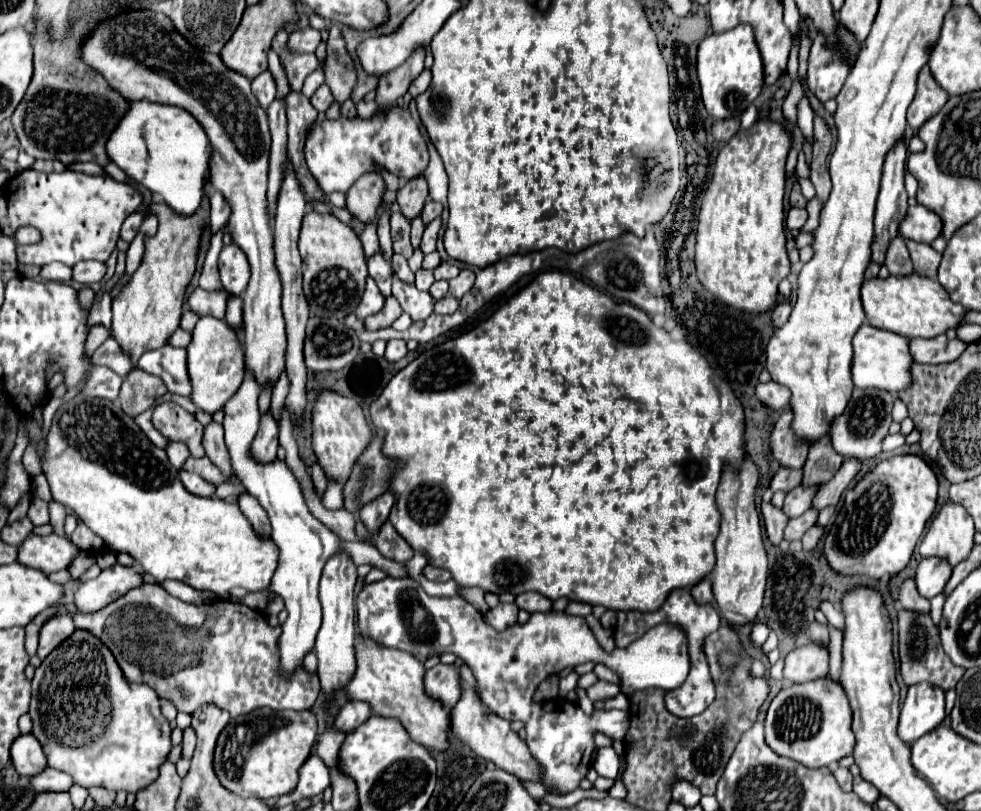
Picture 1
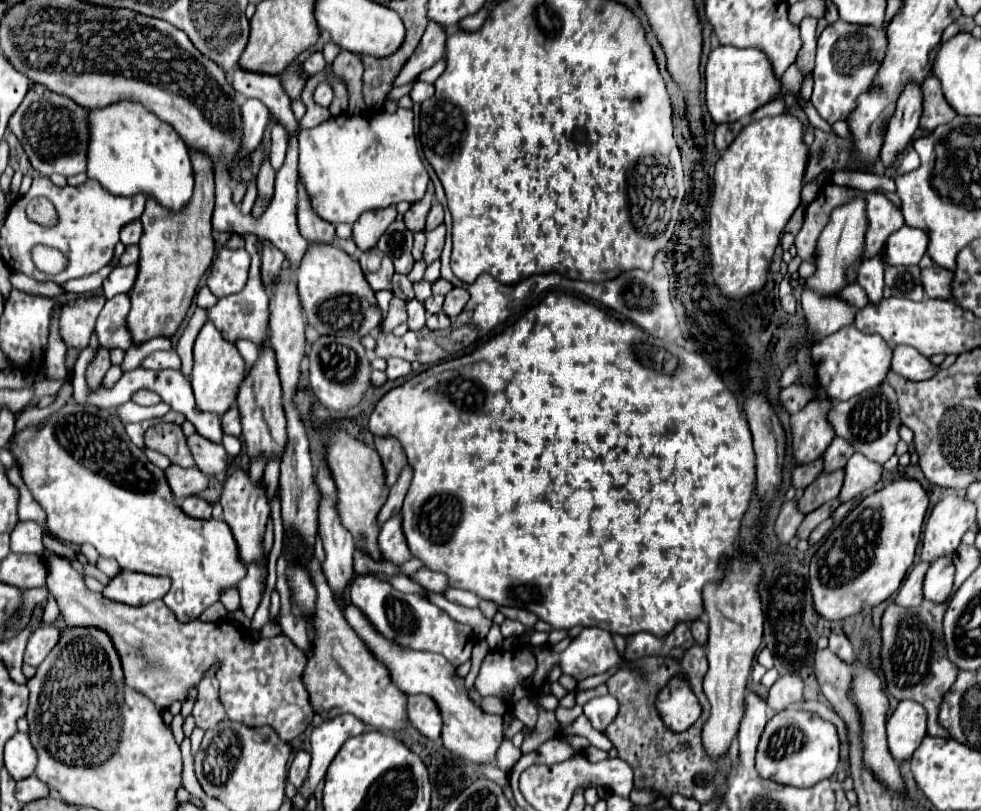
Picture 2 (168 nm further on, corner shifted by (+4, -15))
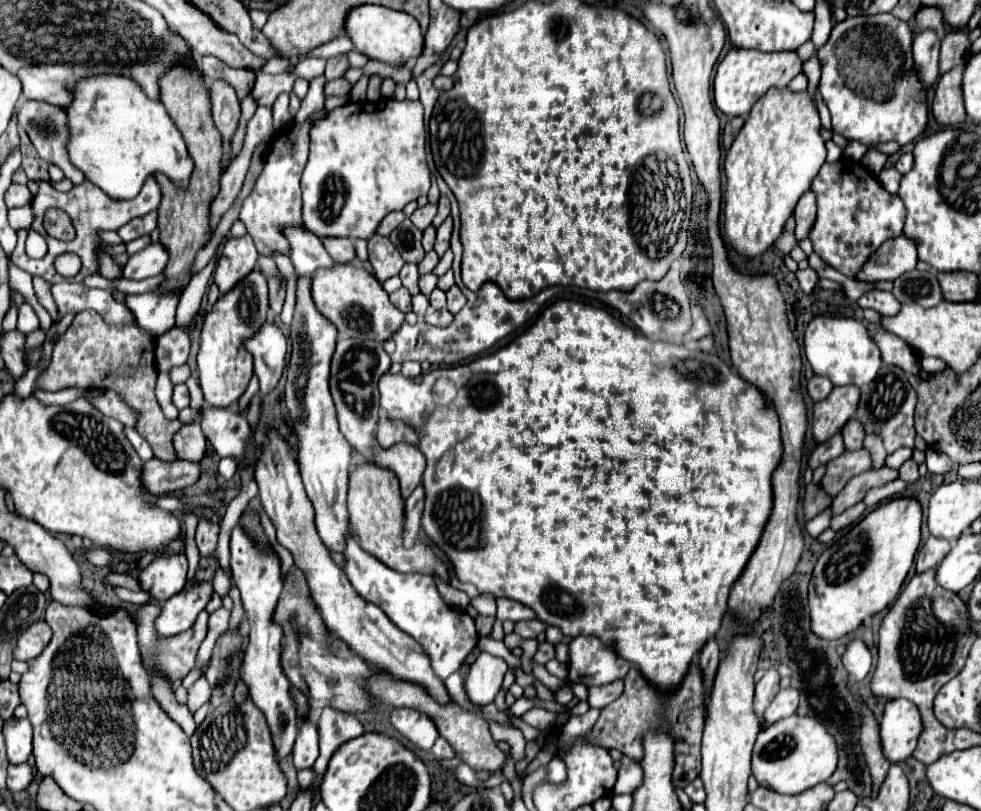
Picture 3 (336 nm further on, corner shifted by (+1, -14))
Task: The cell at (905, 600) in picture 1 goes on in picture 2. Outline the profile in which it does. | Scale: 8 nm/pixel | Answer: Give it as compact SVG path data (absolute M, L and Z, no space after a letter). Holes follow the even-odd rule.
M920 561L910 569L908 577L904 579L904 583L896 595L896 603L900 603L900 607L914 607L916 603L920 603L920 599L924 597L922 595L922 581L924 581L928 567L930 567L930 563Z

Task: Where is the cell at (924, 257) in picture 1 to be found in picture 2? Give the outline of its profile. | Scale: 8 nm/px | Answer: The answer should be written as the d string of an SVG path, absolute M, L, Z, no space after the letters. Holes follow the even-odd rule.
M928 267L922 269L922 283L924 291L930 299L950 299L952 297L952 279L954 271L948 271L944 267Z

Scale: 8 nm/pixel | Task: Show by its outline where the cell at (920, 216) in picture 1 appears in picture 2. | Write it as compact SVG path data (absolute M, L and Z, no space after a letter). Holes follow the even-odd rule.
M904 225L900 231L892 233L890 239L886 239L882 261L886 265L918 265L926 253L926 245L928 237L922 231Z

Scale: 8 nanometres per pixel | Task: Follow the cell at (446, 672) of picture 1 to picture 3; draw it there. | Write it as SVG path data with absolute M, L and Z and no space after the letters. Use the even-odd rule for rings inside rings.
M395 708L391 712L391 724L405 736L409 738L415 746L423 750L431 750L435 740L439 738L439 732L433 724L433 720L413 708Z

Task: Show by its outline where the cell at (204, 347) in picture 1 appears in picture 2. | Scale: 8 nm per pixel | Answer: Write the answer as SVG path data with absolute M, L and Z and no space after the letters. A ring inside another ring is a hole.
M206 321L206 325L200 329L196 343L194 343L194 371L192 371L192 389L196 395L196 405L202 411L224 415L230 405L236 401L238 387L244 379L244 359L240 357L238 349L224 341L220 331L214 327L212 321Z

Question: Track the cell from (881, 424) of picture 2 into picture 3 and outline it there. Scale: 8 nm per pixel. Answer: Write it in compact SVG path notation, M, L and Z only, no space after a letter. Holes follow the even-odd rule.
M883 366L879 370L875 382L869 382L861 390L861 400L855 410L855 420L859 420L865 428L865 434L877 434L883 440L887 454L895 452L897 448L913 448L915 428L913 428L913 410L915 410L915 390L907 382L907 374L897 366Z

